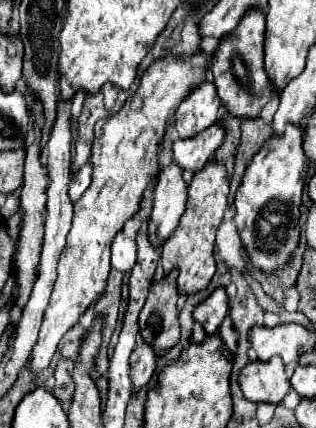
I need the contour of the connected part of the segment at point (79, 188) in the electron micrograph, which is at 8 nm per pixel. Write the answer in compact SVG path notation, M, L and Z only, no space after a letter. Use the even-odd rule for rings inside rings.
M87 163L87 165L83 165L83 167L73 175L71 185L69 185L69 197L71 197L73 203L75 203L75 201L83 195L83 191L91 185L91 173L93 173L93 167Z

